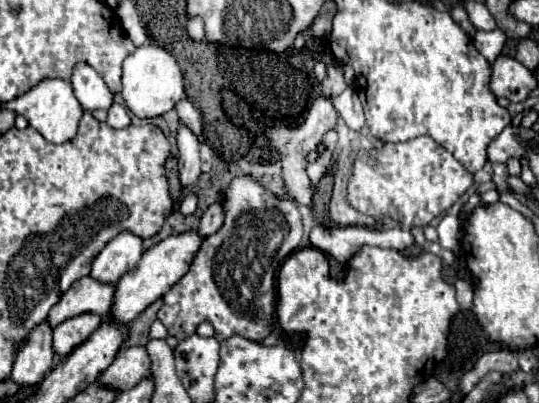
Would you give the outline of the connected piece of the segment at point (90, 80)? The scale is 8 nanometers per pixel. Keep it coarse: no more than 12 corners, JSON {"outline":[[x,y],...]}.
{"outline":[[88,64],[70,82],[84,110],[108,110],[112,92]]}

